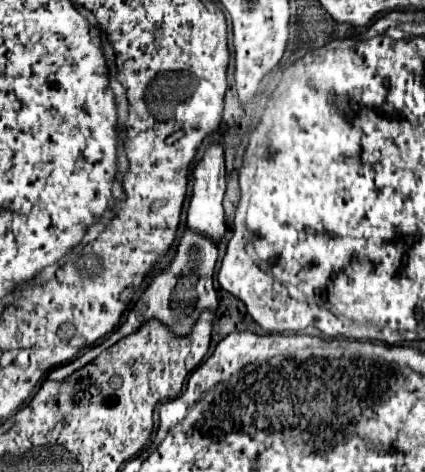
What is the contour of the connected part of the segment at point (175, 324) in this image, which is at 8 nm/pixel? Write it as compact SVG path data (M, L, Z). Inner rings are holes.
M185 230L183 238L181 238L181 244L177 248L177 254L173 258L173 262L169 264L167 270L163 270L161 274L157 274L149 288L143 292L143 296L137 300L135 308L127 314L125 318L125 324L121 324L103 344L87 350L83 356L75 358L73 362L65 364L65 366L59 366L55 370L49 372L49 380L65 380L67 376L71 376L75 370L83 368L85 364L89 364L93 358L97 358L105 348L113 346L117 340L137 332L145 322L149 320L159 320L167 330L173 332L173 336L187 336L193 326L197 324L201 312L205 308L209 308L211 312L217 312L217 306L219 306L219 298L217 298L217 292L213 288L213 270L215 270L215 262L217 262L217 246L213 242L209 242L209 238L203 238L191 230Z

